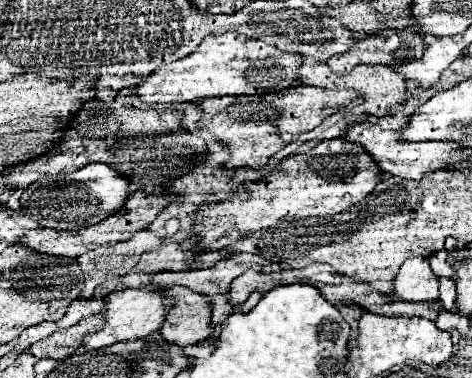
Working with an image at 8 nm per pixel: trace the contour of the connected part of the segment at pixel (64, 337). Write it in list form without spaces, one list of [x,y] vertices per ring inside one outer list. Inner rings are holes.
[[[102,314],[88,316],[88,318],[80,320],[76,326],[66,328],[66,330],[56,330],[52,336],[32,344],[30,352],[36,358],[56,358],[56,360],[68,358],[68,356],[78,352],[78,348],[82,346],[84,336],[88,336],[90,332],[96,332],[98,328],[102,328],[104,322],[106,322],[106,318]]]

